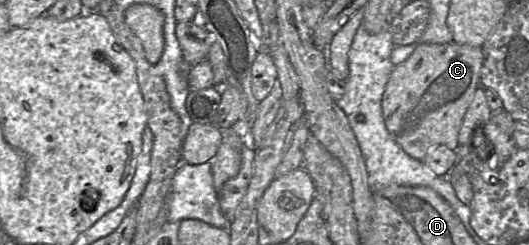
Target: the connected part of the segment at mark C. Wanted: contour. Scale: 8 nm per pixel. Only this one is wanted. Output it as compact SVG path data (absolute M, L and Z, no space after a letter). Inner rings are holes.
M454 41L444 44L421 44L416 47L413 53L402 63L394 66L382 96L381 107L385 126L392 139L402 148L411 158L423 161L427 153L438 145L445 145L451 150L456 151L459 132L462 126L464 115L472 102L474 94L480 85L480 70L483 62L482 47L457 44Z

